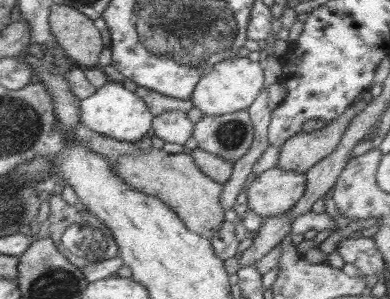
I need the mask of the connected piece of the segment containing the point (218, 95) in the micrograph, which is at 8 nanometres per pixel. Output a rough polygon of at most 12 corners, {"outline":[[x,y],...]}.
{"outline":[[222,61],[191,98],[203,115],[248,110],[264,85],[262,64]]}

